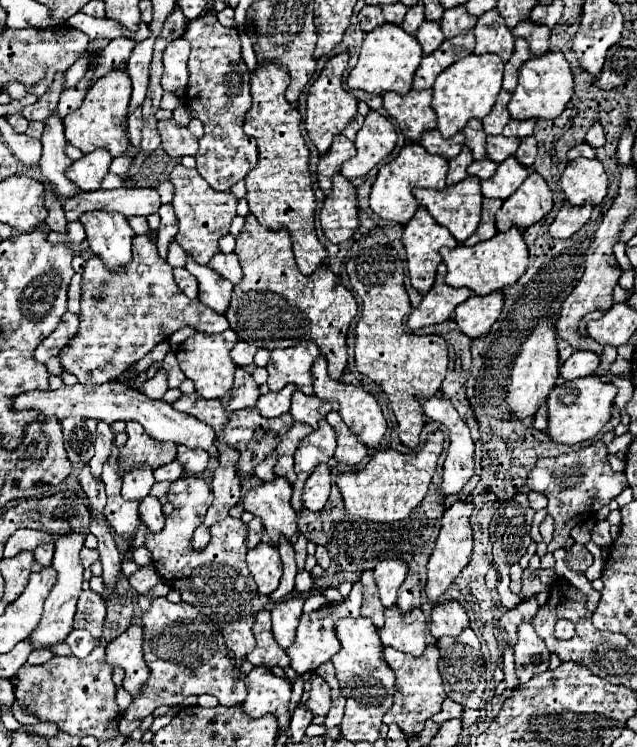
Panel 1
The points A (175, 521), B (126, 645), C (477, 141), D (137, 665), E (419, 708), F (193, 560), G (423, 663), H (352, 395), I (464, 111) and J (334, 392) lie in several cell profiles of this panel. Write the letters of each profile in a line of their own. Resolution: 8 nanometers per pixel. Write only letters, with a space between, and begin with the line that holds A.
A F
B D
C
E G
H J
I

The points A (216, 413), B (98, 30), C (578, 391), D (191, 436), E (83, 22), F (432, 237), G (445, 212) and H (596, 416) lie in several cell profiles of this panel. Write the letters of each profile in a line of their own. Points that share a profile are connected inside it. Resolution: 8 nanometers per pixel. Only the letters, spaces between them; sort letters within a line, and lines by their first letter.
A
B E
C H
D
F
G

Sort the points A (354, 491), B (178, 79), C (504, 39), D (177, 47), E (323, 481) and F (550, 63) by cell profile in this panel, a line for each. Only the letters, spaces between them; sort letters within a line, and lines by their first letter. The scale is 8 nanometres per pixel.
A
B D
C
E
F

